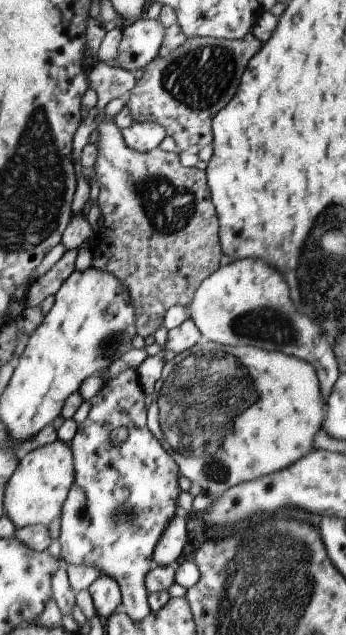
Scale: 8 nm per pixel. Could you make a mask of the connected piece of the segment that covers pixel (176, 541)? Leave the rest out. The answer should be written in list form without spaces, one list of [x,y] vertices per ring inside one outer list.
[[[182,507],[177,508],[176,515],[168,523],[168,529],[164,529],[156,549],[154,549],[153,560],[156,566],[170,565],[176,563],[176,559],[182,555],[188,541],[186,532],[186,517],[188,512]]]

